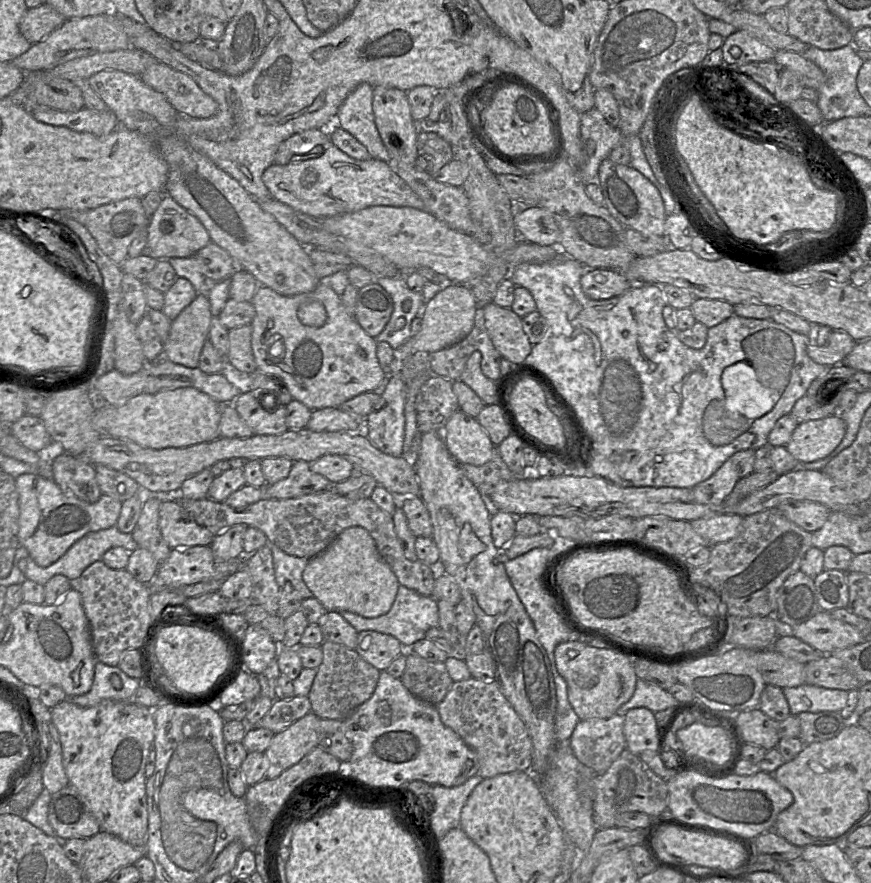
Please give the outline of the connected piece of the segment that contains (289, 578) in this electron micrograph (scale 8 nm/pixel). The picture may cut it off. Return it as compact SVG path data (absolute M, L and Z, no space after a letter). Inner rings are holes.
M270 544L273 556L275 578L280 588L285 587L285 583L300 593L303 599L313 597L313 593L303 581L303 571L310 559L289 555L277 546Z

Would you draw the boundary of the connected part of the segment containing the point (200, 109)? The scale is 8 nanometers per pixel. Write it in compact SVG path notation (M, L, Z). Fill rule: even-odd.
M157 61L140 76L142 81L162 93L178 114L210 118L218 110L217 102L187 74Z

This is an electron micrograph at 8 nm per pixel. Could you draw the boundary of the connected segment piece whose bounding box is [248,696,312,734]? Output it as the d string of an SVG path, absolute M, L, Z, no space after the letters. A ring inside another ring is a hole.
M294 696L290 699L274 699L273 705L266 715L255 725L248 727L263 727L276 734L291 726L294 722L311 712L311 710L312 706L308 696Z

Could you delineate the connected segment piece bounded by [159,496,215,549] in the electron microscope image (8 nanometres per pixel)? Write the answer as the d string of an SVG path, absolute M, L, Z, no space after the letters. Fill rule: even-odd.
M169 496L159 507L159 527L163 539L173 549L187 546L210 546L214 534L196 523L176 499Z

